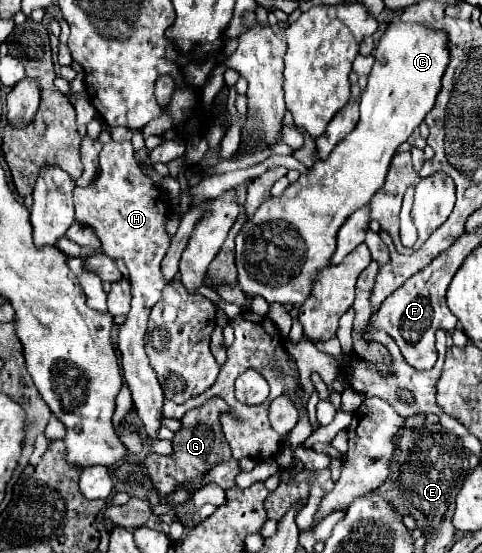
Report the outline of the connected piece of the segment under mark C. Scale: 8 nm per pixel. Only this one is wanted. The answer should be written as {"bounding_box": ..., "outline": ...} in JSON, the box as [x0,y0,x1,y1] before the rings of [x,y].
{"bounding_box":[236,22,450,304],"outline":[[[392,22],[382,34],[374,50],[374,66],[368,76],[368,86],[360,96],[360,120],[356,128],[332,150],[328,160],[318,160],[308,176],[300,176],[298,182],[288,184],[282,196],[268,198],[252,220],[236,236],[236,266],[238,284],[248,296],[262,296],[268,302],[296,302],[302,304],[310,294],[312,276],[330,264],[330,256],[336,250],[336,232],[346,218],[358,208],[366,206],[374,192],[384,184],[392,156],[398,146],[410,138],[410,134],[424,122],[426,114],[434,108],[436,96],[442,86],[446,64],[450,62],[448,36],[442,30],[426,24]]]}

